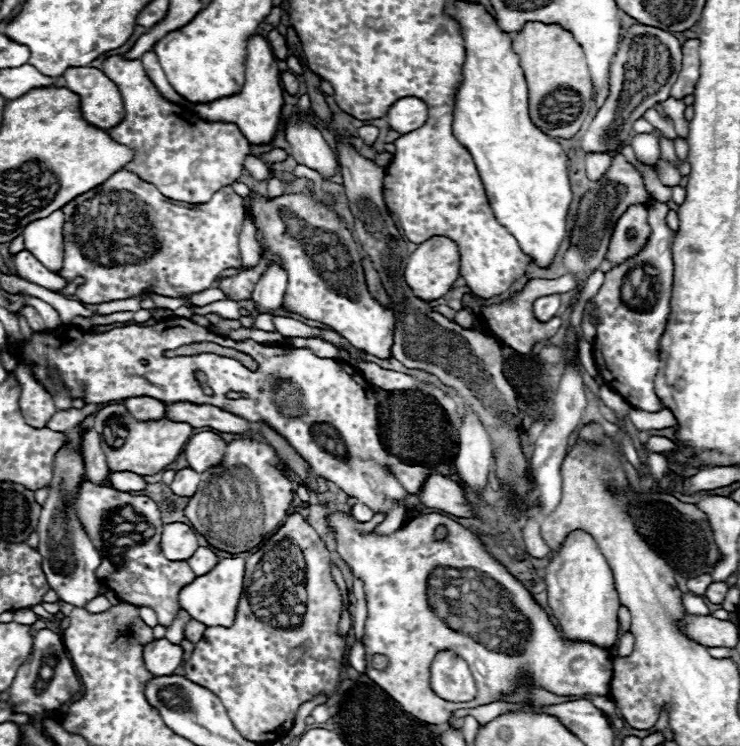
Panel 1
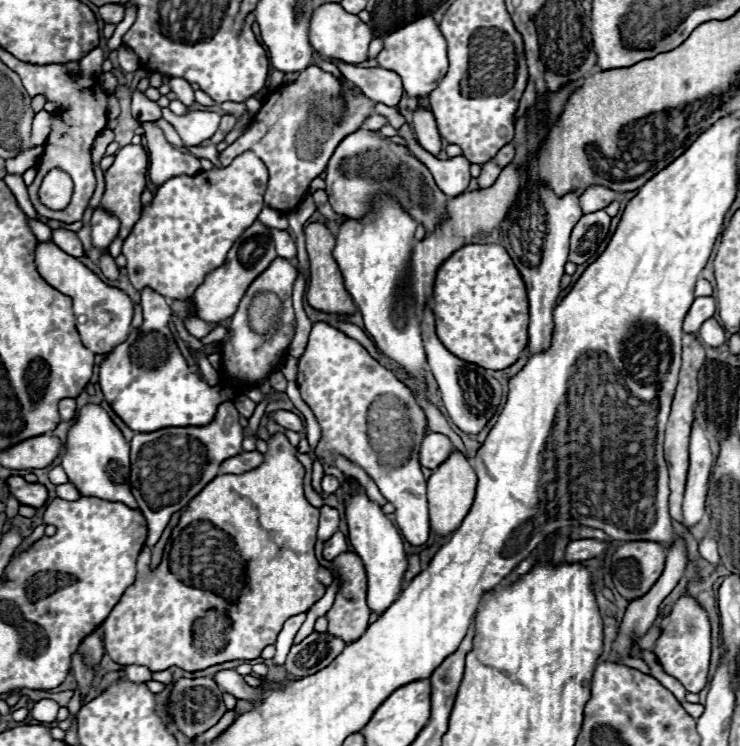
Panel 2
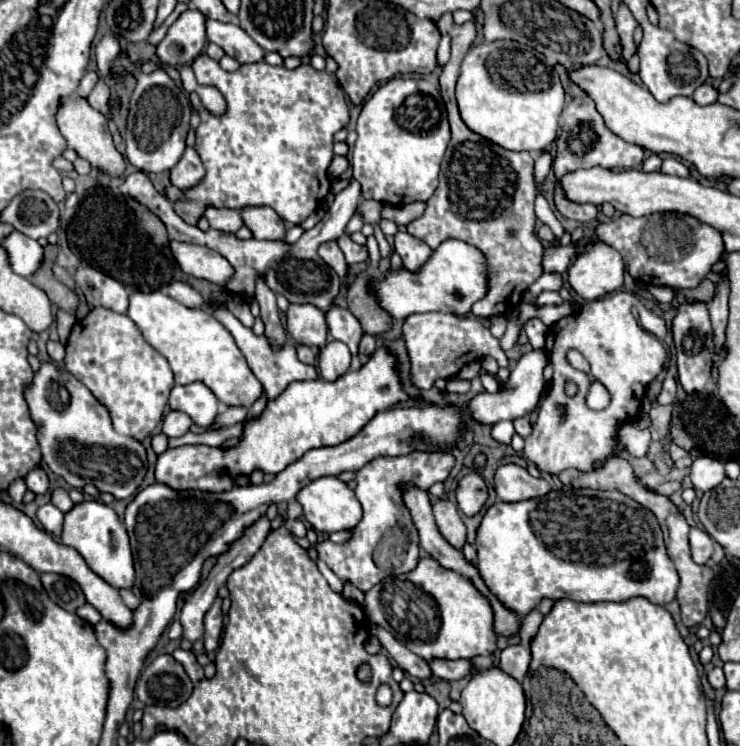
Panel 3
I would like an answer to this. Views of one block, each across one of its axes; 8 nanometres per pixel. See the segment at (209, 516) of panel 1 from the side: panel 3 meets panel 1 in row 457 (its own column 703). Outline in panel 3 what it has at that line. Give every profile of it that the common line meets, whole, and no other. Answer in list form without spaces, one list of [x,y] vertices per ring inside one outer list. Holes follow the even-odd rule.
[[[662,212],[642,218],[620,214],[608,224],[600,224],[596,228],[596,236],[622,254],[626,270],[634,280],[640,280],[648,286],[668,286],[674,290],[696,288],[710,268],[720,260],[724,250],[720,232],[692,216],[676,212]]]

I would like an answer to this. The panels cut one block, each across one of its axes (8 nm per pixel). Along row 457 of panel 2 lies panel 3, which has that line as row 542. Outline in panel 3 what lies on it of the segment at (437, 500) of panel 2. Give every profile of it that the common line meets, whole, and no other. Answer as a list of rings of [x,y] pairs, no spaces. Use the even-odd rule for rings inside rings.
[[[438,500],[432,504],[434,520],[440,530],[440,534],[456,548],[462,548],[466,542],[466,526],[462,522],[462,516],[454,502],[450,500]]]

